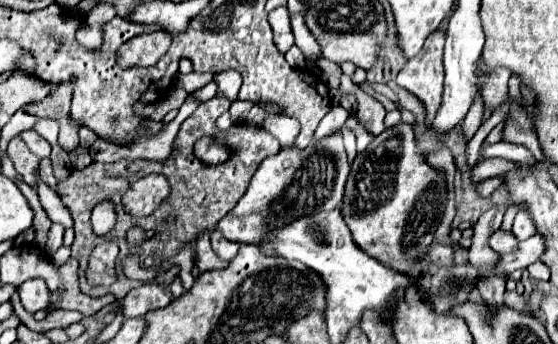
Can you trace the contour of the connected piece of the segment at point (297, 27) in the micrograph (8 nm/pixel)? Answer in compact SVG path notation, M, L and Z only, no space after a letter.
M292 16L290 18L290 24L292 24L292 34L294 34L294 44L304 52L306 56L306 66L312 68L312 70L318 70L316 64L310 60L310 56L316 56L320 54L320 48L318 48L318 42L316 38L310 34L310 30L306 28L304 24L304 18L302 16Z

